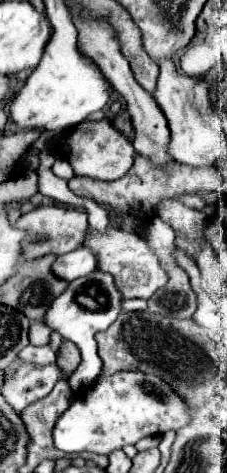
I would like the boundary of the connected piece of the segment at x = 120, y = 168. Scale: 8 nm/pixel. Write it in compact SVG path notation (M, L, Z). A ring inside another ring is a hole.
M108 119L104 121L84 121L76 125L70 133L64 133L54 143L54 153L70 159L70 165L78 177L92 177L92 179L120 179L124 177L136 159L136 149L132 141L118 131Z

